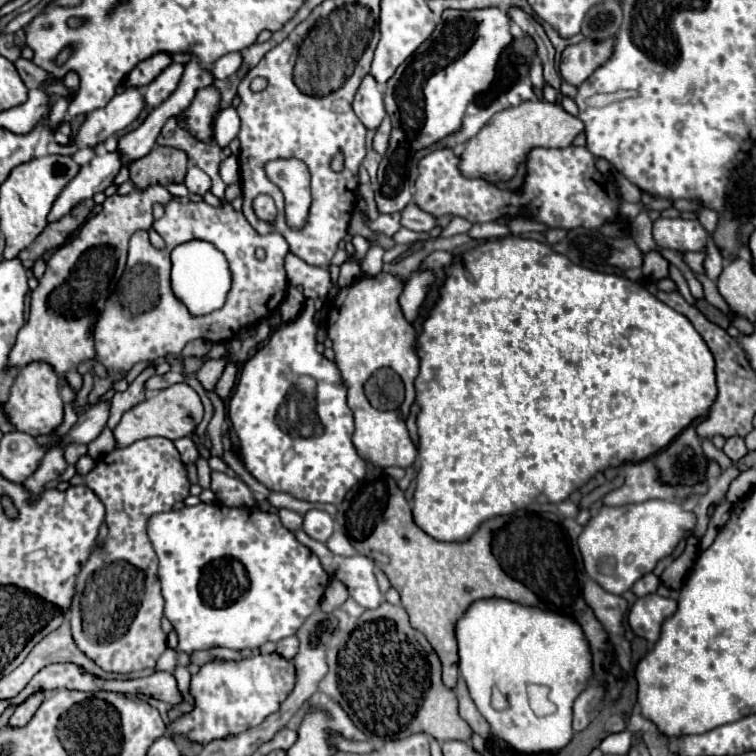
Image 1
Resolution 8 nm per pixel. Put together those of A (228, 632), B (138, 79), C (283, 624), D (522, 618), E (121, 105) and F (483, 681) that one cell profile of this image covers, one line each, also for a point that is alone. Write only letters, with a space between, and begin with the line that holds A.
A C
B
D F
E

